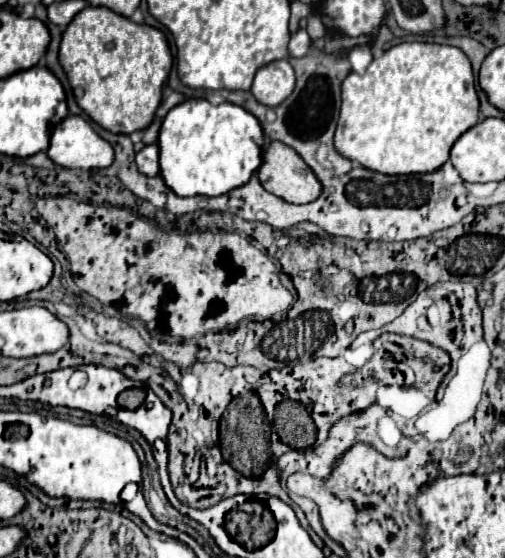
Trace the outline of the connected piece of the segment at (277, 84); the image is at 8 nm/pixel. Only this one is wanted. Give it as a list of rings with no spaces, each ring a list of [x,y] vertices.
[[[278,59],[256,71],[250,91],[264,105],[280,105],[280,101],[292,93],[294,83],[296,77],[292,65],[288,59]]]

